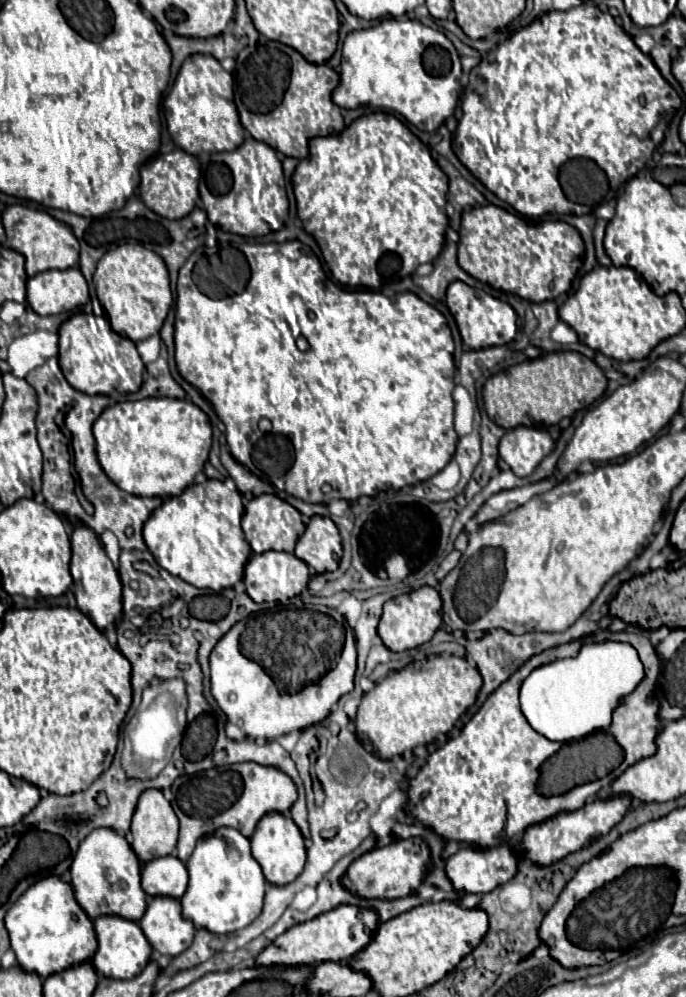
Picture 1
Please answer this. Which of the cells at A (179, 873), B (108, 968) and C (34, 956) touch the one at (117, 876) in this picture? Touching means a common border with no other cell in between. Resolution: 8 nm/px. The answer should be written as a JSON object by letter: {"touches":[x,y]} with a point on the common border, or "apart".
{"A":{"touches":[141,880]},"B":{"touches":[118,916]},"C":{"touches":[79,904]}}

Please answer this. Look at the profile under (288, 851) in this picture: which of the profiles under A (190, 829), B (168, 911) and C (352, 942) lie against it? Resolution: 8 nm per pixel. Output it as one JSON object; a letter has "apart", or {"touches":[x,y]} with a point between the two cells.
{"A":{"touches":[265,814]},"B":"apart","C":"apart"}

